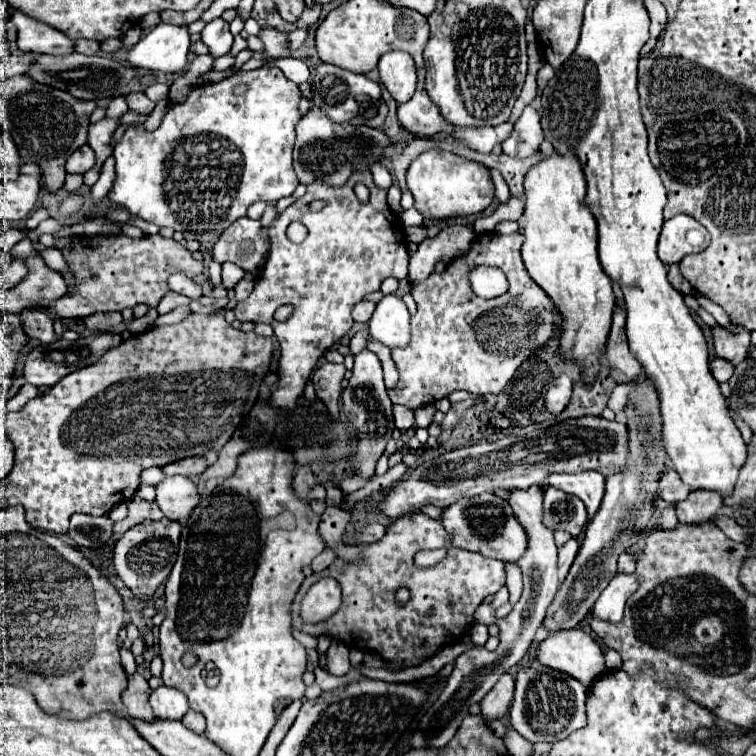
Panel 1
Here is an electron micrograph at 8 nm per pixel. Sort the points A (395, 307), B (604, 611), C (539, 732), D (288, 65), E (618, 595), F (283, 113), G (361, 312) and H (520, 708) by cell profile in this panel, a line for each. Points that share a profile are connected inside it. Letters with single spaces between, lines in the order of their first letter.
A
B E
C H
D
F
G

